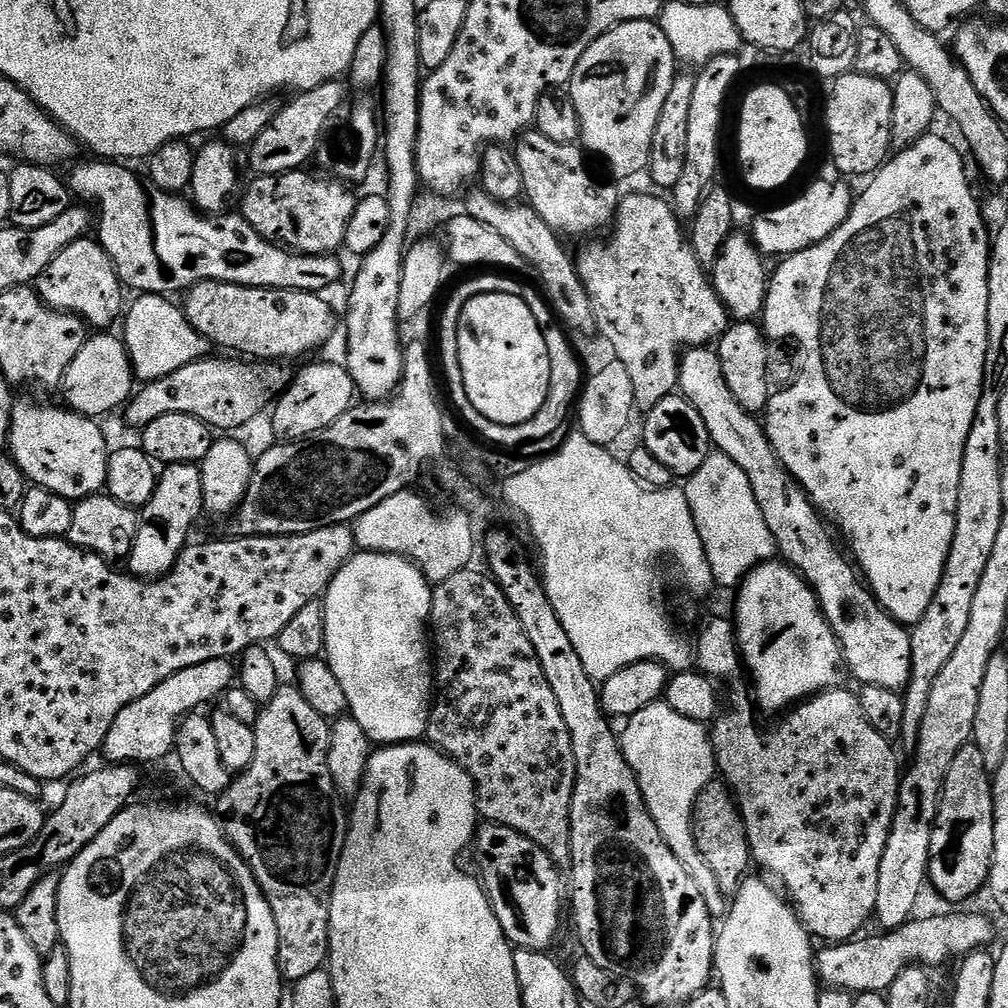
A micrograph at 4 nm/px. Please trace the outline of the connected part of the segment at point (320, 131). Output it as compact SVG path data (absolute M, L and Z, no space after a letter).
M339 79L328 80L317 88L301 91L292 101L285 103L279 114L250 145L246 160L256 176L277 176L283 172L303 169L307 160L316 154L316 147L328 129L330 118L345 107L344 88Z

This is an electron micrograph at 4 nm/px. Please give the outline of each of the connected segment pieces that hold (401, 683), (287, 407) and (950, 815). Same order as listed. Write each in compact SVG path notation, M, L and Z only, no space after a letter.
M357 551L338 570L338 574L332 580L331 586L322 597L324 613L326 614L326 642L323 655L326 657L330 670L338 678L342 690L346 690L346 702L348 712L366 730L369 741L376 746L389 744L410 744L419 741L427 733L428 719L432 713L432 701L434 699L434 660L430 655L430 621L428 615L432 609L432 588L424 573L405 556L391 556L388 552Z
M343 363L308 364L293 378L292 385L286 388L279 393L271 409L272 432L276 435L275 439L280 442L307 440L322 429L329 428L353 407L358 396L356 383Z
M969 742L954 754L950 770L946 770L944 789L940 795L940 809L932 827L930 838L930 862L928 863L927 883L936 887L940 896L945 896L952 906L960 906L980 887L988 884L988 875L992 872L992 855L994 854L994 802L992 801L992 780L986 758L978 750L975 742Z

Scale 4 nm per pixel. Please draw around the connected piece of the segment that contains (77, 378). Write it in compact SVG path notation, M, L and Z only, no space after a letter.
M112 334L89 335L86 346L78 350L78 358L70 362L70 370L66 370L62 381L63 403L71 411L89 418L101 418L115 408L123 409L134 392L134 373L128 349L119 335L108 335Z

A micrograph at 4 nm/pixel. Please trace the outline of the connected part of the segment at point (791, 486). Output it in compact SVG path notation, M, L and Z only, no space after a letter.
M708 346L689 348L681 355L679 395L690 401L694 410L698 410L698 414L702 414L702 422L706 422L706 430L710 434L715 451L732 459L746 473L746 478L750 478L750 490L754 490L754 498L758 498L758 510L762 510L762 518L766 518L766 526L770 526L770 534L776 539L779 555L811 586L830 630L834 630L836 641L840 644L840 652L844 655L844 668L850 673L851 679L853 676L854 679L861 680L861 685L882 686L895 692L907 689L912 673L909 629L903 624L897 624L891 614L885 612L883 606L862 583L857 569L847 559L844 561L840 557L835 542L828 537L829 529L820 513L816 511L799 482L782 466L778 454L774 454L763 423L753 413L746 411L734 398L734 394L730 394L730 386L726 386L726 378L722 374L720 353L713 349L711 352L710 349Z

